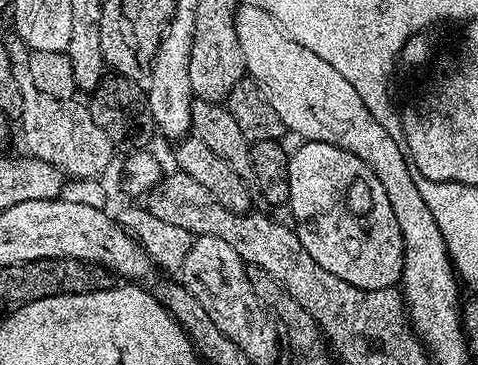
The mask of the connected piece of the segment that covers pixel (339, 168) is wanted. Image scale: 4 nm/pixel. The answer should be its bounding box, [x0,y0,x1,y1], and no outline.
[287,141,405,290]

